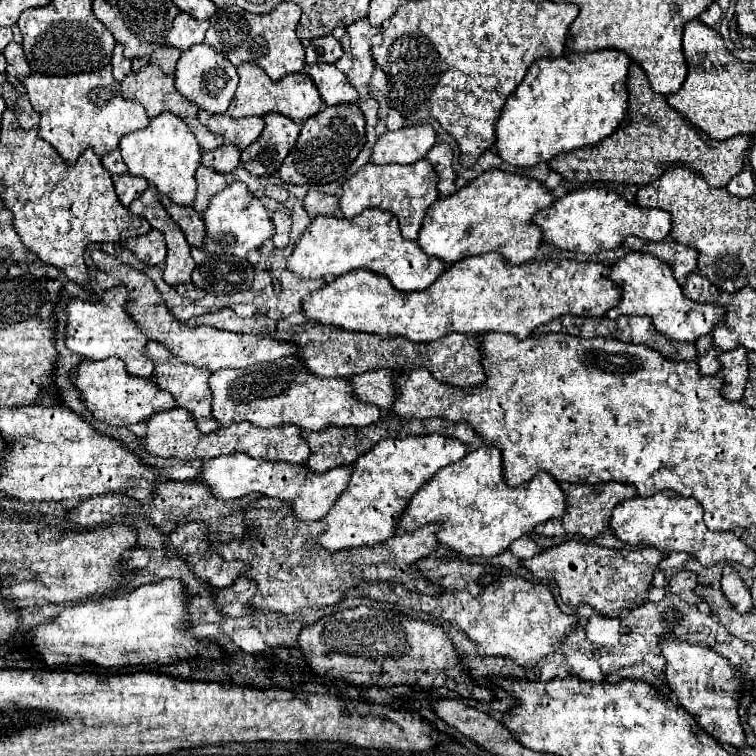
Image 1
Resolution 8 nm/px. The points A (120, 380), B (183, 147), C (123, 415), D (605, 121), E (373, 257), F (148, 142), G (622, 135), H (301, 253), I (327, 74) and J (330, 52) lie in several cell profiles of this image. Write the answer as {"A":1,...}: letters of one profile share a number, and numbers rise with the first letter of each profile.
{"A":1,"B":2,"C":1,"D":3,"E":4,"F":2,"G":5,"H":4,"I":6,"J":7}

